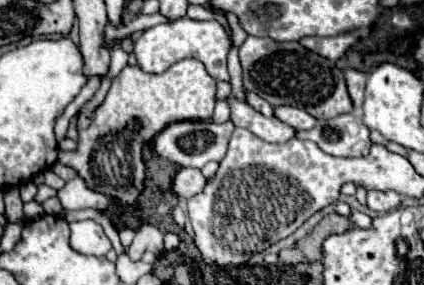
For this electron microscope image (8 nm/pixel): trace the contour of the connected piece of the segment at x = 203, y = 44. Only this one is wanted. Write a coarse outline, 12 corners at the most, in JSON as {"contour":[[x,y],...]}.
{"contour":[[219,22],[159,24],[135,40],[143,72],[183,58],[229,80],[231,40]]}

